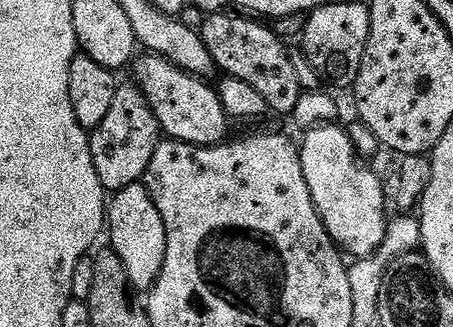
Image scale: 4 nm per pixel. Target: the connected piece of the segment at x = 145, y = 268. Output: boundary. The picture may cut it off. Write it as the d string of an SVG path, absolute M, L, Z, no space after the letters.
M143 182L126 185L111 196L106 207L106 239L107 235L111 250L118 253L126 269L129 284L137 292L151 291L166 261L166 225L162 225L162 213L158 213L158 205L154 205Z

